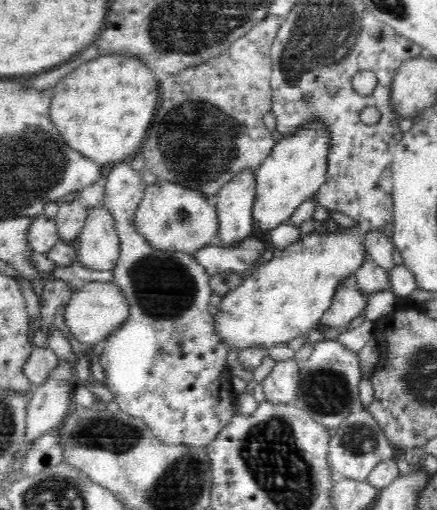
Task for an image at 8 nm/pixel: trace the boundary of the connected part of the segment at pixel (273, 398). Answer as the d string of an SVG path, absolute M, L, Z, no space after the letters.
M299 356L279 361L260 382L266 401L272 404L293 404L299 392Z

